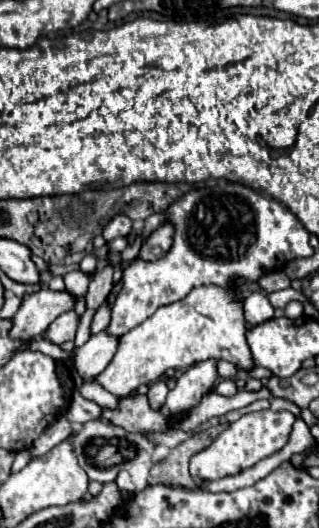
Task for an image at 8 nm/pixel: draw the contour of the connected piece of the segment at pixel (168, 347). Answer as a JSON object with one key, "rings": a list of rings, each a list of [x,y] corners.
{"rings":[[[218,285],[192,289],[184,299],[160,307],[144,323],[122,335],[114,359],[96,381],[112,395],[124,397],[140,385],[156,383],[168,369],[184,371],[206,359],[226,359],[236,367],[250,371],[254,363],[244,325],[244,299],[238,289]]]}

